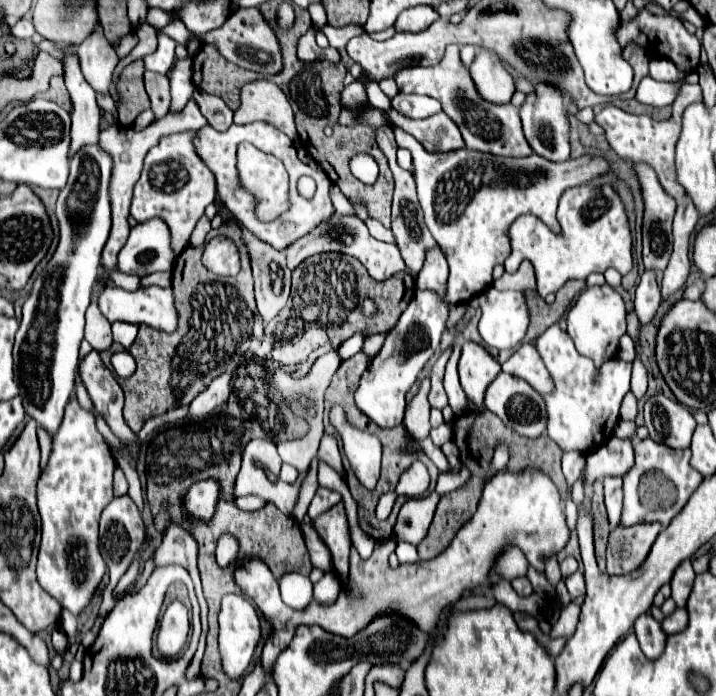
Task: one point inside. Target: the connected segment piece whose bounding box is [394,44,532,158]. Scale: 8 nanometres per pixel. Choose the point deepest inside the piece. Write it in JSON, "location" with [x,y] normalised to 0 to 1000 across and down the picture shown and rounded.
{"location":[691,184]}

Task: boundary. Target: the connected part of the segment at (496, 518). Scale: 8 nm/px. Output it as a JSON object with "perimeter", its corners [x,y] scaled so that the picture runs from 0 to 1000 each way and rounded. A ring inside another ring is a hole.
{"perimeter":[[[735,672],[723,681],[698,678],[684,693],[679,693],[665,739],[640,761],[626,790],[620,790],[620,796],[609,799],[606,805],[564,810],[547,819],[542,803],[553,787],[550,774],[527,777],[517,805],[506,805],[497,787],[492,787],[489,825],[478,836],[480,842],[475,845],[475,856],[464,871],[447,871],[436,865],[425,876],[402,874],[394,865],[391,851],[385,848],[385,830],[380,828],[374,813],[355,799],[338,802],[335,813],[330,813],[327,819],[327,836],[344,856],[352,859],[352,865],[363,874],[363,879],[380,899],[380,911],[369,922],[366,945],[369,960],[374,966],[380,963],[385,940],[391,940],[391,934],[402,928],[419,897],[441,897],[464,911],[492,917],[494,911],[508,905],[508,899],[514,899],[522,888],[553,882],[570,888],[587,905],[603,908],[603,902],[609,902],[617,874],[623,868],[637,865],[648,848],[684,848],[690,836],[684,830],[684,816],[690,810],[690,802],[709,782],[721,782],[746,816],[760,819],[760,802],[774,793],[782,793],[791,784],[793,773],[796,764],[785,736],[785,718],[774,693],[754,675]]]}

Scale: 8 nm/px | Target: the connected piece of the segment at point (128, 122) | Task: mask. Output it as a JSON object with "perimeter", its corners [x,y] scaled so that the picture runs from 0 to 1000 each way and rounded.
{"perimeter":[[[201,86],[184,89],[168,109],[168,135],[170,149],[165,155],[165,178],[170,184],[182,184],[190,172],[190,167],[198,158],[209,155],[207,135],[201,129]]]}

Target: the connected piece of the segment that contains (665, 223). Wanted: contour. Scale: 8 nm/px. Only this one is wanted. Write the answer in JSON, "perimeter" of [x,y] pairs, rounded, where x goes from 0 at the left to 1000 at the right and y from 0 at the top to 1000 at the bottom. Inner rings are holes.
{"perimeter":[[[888,233],[883,239],[899,287],[899,313],[897,313],[897,376],[899,382],[911,382],[913,388],[927,388],[933,382],[933,371],[939,362],[939,307],[944,305],[944,287],[927,276],[925,264],[919,261],[916,247],[899,236]]]}

